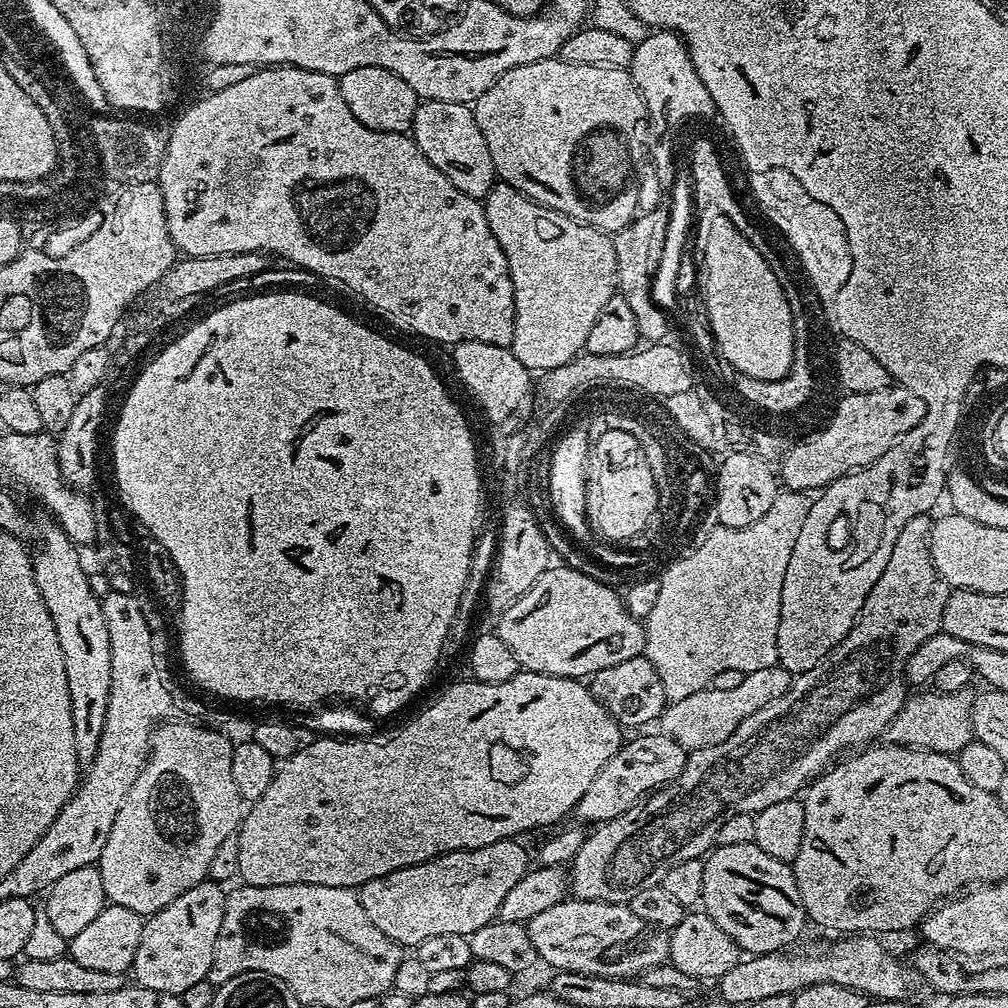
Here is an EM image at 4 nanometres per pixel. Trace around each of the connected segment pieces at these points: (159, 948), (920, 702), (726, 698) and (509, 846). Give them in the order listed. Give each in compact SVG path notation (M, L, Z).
M219 883L195 884L190 890L174 898L174 902L170 902L162 910L152 913L145 919L142 942L138 942L138 954L131 967L131 971L136 972L135 983L139 987L183 997L184 993L190 990L190 986L206 979L208 971L212 969L218 934L222 930L222 920L228 906L228 896L223 890L225 889Z
M937 690L924 692L921 696L909 695L893 718L890 733L897 745L911 746L930 752L959 754L970 741L972 735L972 710L967 695L944 695Z
M746 674L731 690L707 688L692 694L688 698L671 701L659 719L663 735L678 741L687 749L717 744L730 736L750 714L756 713L755 708L748 708L748 675Z
M516 838L499 840L490 846L464 848L461 852L446 852L421 864L411 864L394 870L385 876L361 884L358 891L366 918L386 934L395 944L415 946L434 938L434 934L462 934L469 936L474 930L493 923L500 915L502 898L514 890L514 886L530 868L530 852Z

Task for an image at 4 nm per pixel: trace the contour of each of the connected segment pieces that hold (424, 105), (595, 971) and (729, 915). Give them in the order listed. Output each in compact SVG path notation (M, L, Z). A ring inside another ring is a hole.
M437 100L417 103L410 135L420 148L420 153L439 172L446 174L446 178L450 178L462 194L477 198L487 196L497 179L496 167L490 158L490 146L486 146L486 138L482 138L475 111L469 105Z
M562 898L550 910L542 910L542 914L534 914L534 918L526 921L530 934L530 942L534 942L534 950L541 961L553 964L553 969L562 972L581 972L587 976L614 976L625 978L634 972L640 974L645 968L663 964L668 960L668 936L663 931L654 933L652 942L648 940L632 940L643 926L644 921L634 914L627 903L611 904L601 900L578 900L575 898Z
M754 842L750 844L721 844L713 847L713 852L709 854L708 860L703 861L704 873L702 874L702 901L703 911L734 942L740 947L741 953L748 954L753 951L752 940L756 944L768 944L764 946L775 945L777 949L784 950L800 936L800 931L806 925L806 913L802 894L798 890L795 871L785 861L778 858L770 858ZM752 928L757 928L757 932L752 936Z

